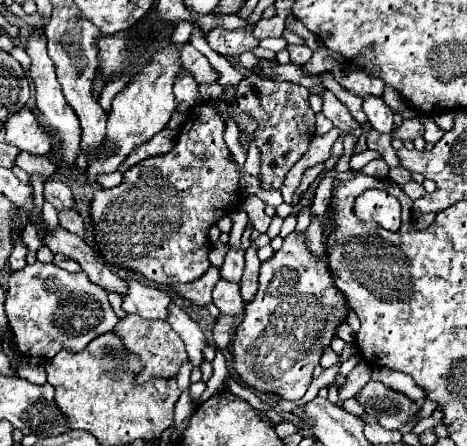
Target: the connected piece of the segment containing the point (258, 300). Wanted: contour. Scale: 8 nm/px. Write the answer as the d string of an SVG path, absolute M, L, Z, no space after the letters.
M293 231L283 239L283 247L261 265L259 293L251 303L245 305L243 321L235 331L237 335L233 337L233 367L237 369L239 377L257 391L279 393L287 401L299 401L313 379L313 369L319 365L321 353L331 345L337 327L347 321L349 311L351 307L347 305L347 297L335 289L327 257L315 257L309 251L305 233Z

